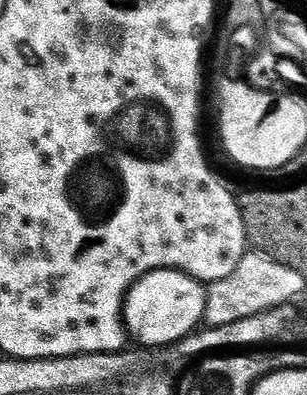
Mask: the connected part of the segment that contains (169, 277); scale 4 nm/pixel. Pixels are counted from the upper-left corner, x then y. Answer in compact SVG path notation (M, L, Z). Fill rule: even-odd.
M156 269L143 275L125 296L125 327L141 347L166 347L191 334L205 320L206 286L178 269Z

